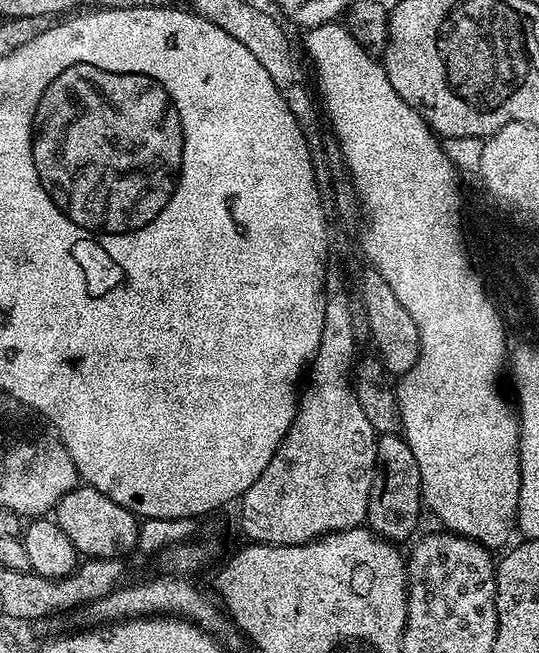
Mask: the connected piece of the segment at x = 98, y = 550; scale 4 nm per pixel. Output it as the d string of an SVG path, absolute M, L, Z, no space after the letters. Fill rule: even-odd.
M77 486L59 500L54 509L56 525L74 542L77 553L81 557L96 559L124 558L127 552L136 552L139 542L137 517L130 510L118 506L106 494L87 486Z

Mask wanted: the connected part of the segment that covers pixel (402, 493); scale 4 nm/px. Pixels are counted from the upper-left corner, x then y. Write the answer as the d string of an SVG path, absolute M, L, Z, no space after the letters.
M380 434L376 437L376 471L372 478L372 489L368 499L367 527L383 540L401 542L420 524L420 508L422 512L422 497L420 495L420 475L418 462L414 458L414 450L404 441L400 434Z

